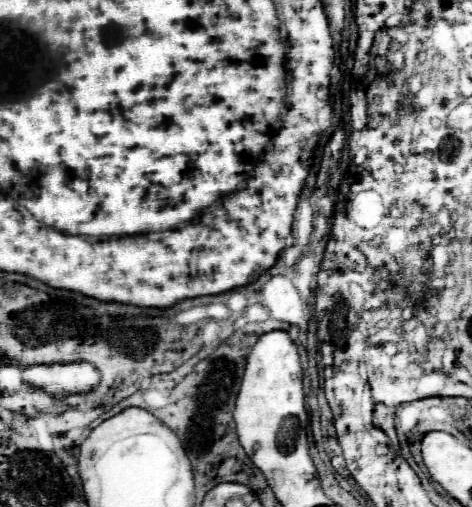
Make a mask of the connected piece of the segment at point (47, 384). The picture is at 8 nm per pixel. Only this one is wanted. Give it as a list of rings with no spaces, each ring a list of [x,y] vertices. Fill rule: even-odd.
[[[88,362],[32,366],[22,370],[22,380],[54,396],[64,396],[92,390],[100,382],[100,372]]]

